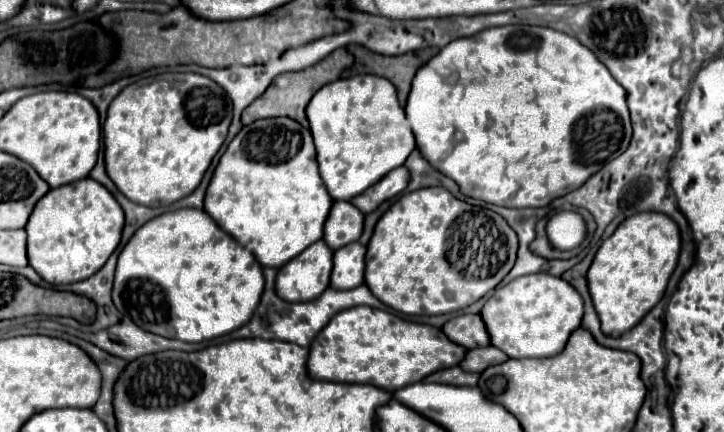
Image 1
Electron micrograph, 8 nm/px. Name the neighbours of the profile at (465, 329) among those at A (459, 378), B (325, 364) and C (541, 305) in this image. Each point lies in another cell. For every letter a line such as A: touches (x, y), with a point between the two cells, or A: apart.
A: apart
B: touches (452, 339)
C: touches (485, 327)

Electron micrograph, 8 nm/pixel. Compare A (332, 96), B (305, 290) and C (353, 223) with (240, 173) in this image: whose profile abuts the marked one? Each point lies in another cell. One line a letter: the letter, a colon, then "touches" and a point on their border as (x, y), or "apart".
A: touches (318, 165)
B: touches (302, 251)
C: touches (325, 219)

